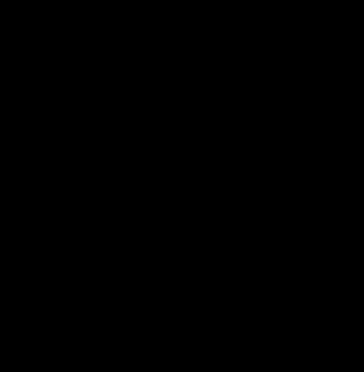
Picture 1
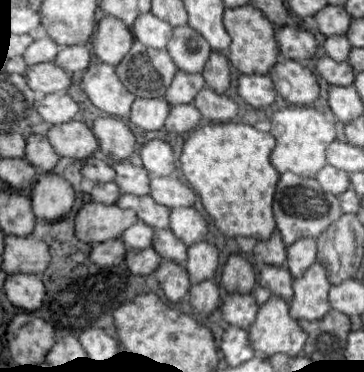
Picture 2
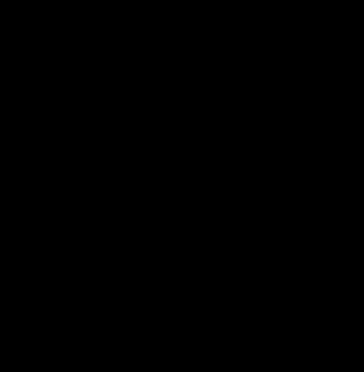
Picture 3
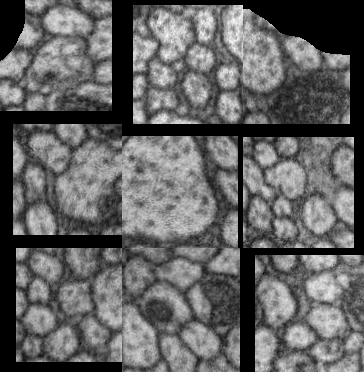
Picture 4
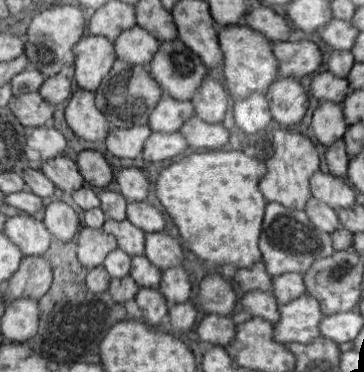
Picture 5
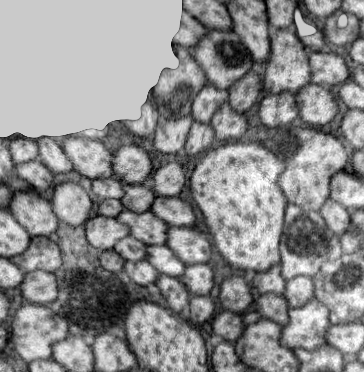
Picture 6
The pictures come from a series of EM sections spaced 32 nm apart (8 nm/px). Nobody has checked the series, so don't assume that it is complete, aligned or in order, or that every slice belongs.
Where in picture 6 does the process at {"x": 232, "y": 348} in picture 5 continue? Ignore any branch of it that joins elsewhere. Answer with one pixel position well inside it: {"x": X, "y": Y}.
{"x": 259, "y": 348}

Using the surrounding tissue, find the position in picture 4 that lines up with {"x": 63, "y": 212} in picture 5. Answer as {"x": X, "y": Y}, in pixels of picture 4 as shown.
{"x": 313, "y": 223}

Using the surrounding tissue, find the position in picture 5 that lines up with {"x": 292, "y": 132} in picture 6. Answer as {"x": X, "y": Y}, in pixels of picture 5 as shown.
{"x": 268, "y": 135}

